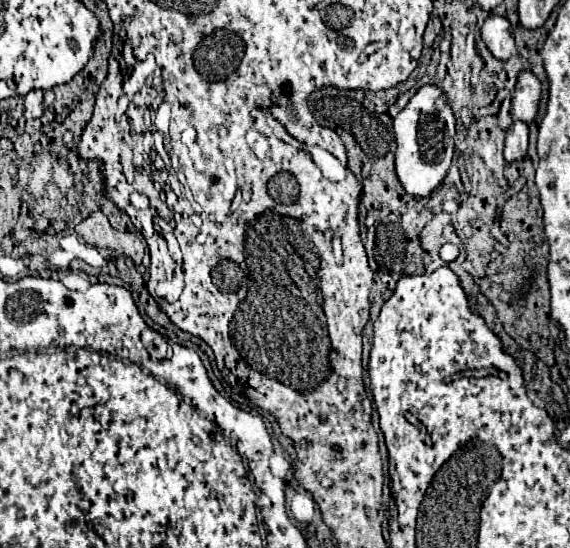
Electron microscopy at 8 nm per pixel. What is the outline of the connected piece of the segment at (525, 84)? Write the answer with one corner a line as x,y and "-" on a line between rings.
529,69
521,71
517,77
513,105
511,105
513,119
531,123
537,115
539,99
541,99
541,81
533,75
533,71
529,71

